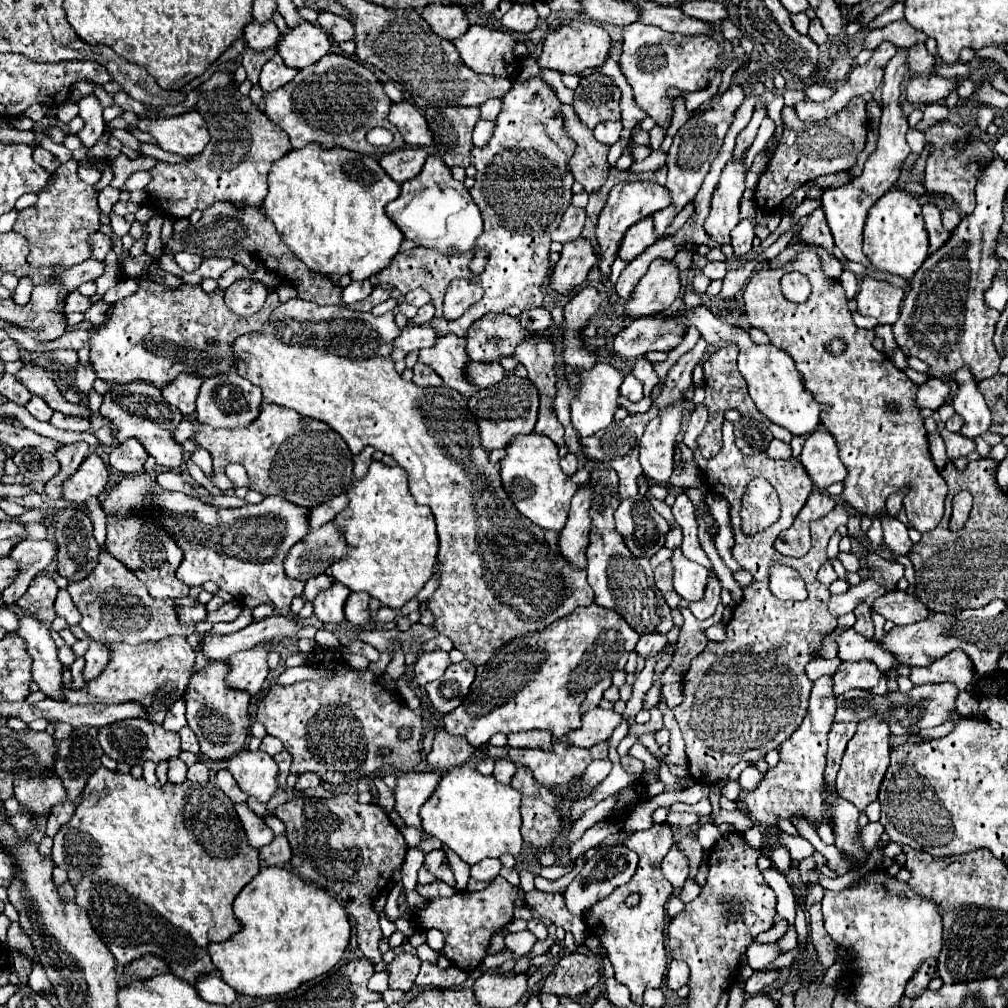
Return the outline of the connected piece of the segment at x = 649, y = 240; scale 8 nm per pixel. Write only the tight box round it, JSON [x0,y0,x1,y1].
[619,218,661,262]

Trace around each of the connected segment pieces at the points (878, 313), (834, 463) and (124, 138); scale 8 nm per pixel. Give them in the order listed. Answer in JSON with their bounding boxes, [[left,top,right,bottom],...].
[[855,276,905,326],[799,430,847,490],[111,130,141,154]]

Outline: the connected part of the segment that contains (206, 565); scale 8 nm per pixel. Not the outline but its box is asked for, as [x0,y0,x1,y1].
[105,474,309,614]

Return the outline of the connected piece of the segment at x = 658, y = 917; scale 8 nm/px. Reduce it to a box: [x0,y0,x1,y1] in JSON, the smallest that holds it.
[585,824,673,1006]

